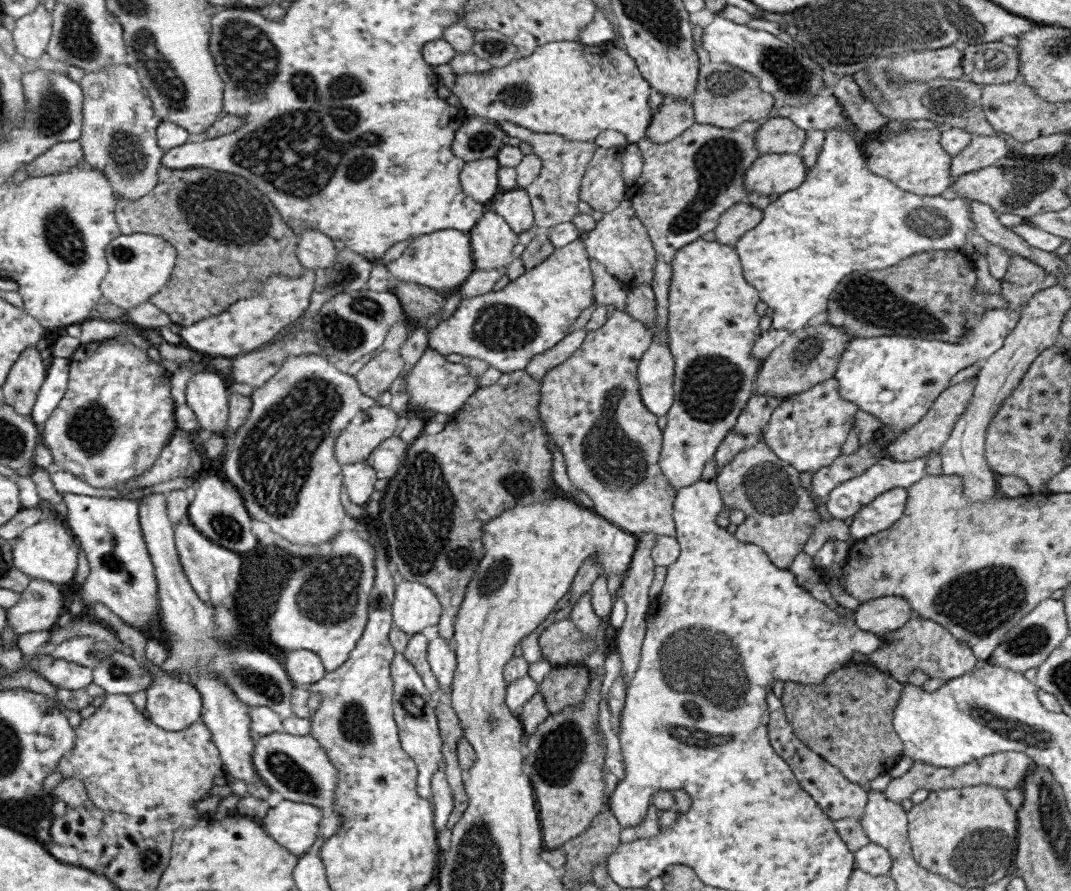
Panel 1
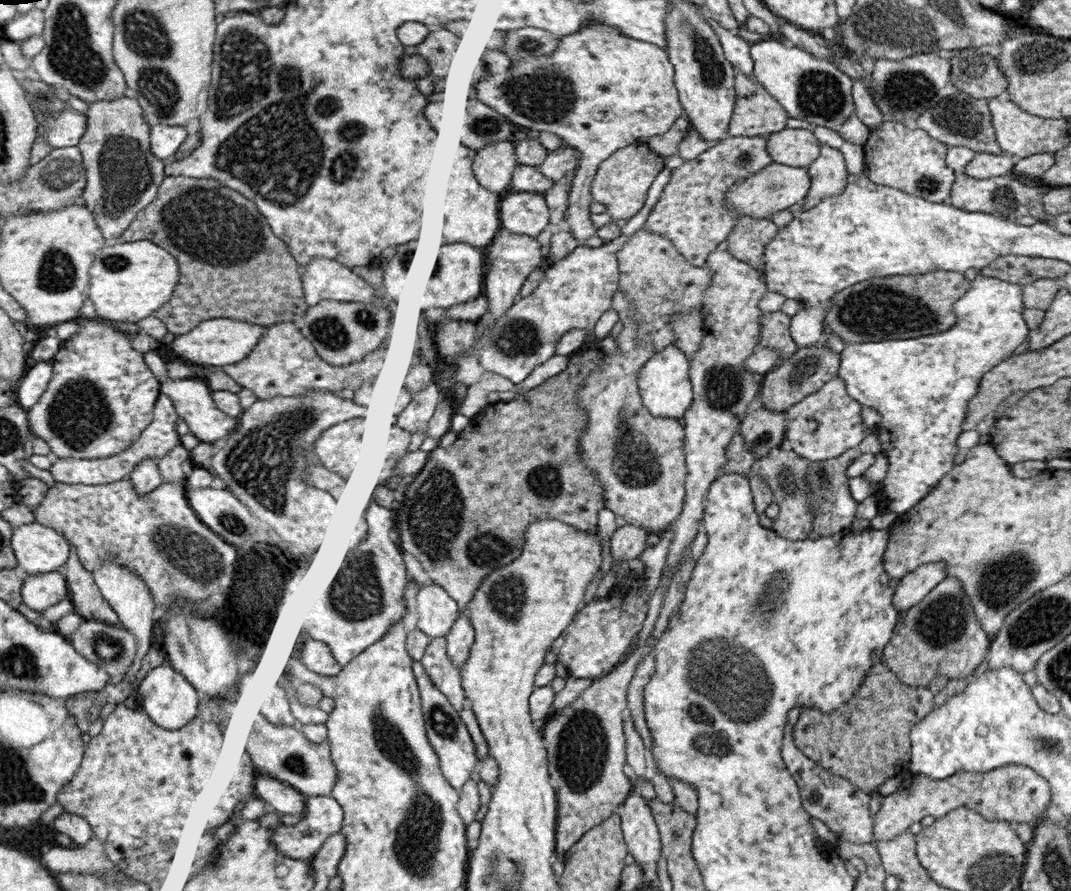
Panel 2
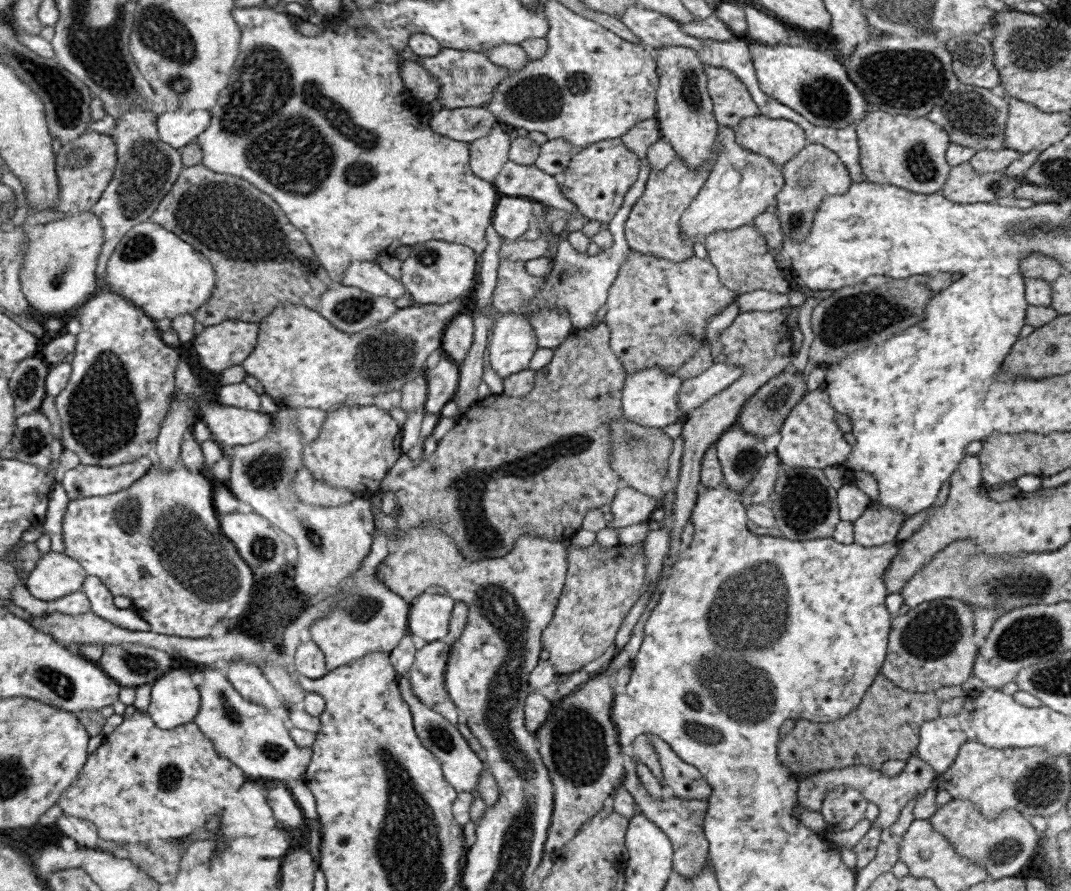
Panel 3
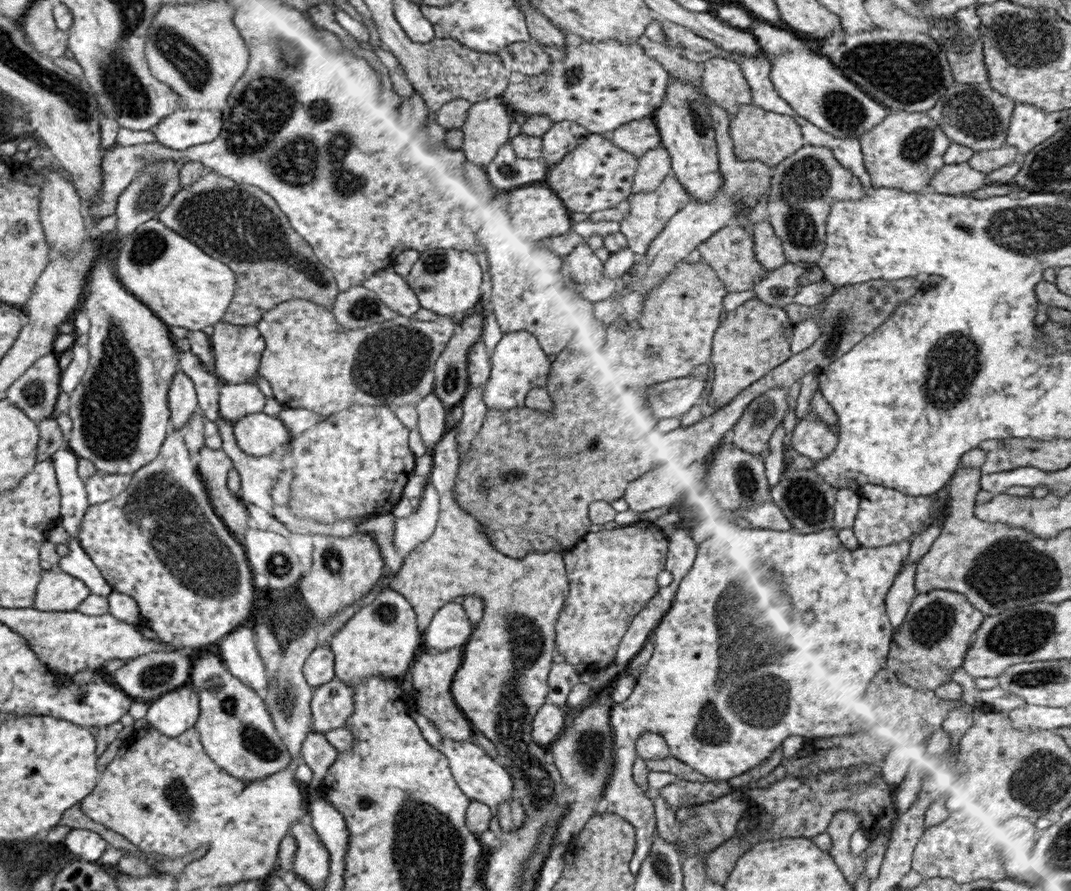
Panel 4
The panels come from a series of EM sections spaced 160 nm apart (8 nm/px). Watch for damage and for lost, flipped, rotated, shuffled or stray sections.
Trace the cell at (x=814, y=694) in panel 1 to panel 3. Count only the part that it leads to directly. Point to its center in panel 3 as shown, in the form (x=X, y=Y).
(x=886, y=726)

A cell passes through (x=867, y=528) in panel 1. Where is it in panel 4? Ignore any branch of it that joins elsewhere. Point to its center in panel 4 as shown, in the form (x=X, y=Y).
(x=962, y=362)

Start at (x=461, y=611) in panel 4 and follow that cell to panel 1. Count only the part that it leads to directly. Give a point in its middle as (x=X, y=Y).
(x=417, y=607)

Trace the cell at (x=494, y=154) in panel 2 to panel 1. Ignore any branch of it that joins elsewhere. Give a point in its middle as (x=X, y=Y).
(x=481, y=179)

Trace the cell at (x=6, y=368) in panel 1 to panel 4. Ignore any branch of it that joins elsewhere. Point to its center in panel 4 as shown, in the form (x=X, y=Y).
(x=2, y=451)

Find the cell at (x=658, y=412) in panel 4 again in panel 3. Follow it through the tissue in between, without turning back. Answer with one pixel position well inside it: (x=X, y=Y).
(x=691, y=393)

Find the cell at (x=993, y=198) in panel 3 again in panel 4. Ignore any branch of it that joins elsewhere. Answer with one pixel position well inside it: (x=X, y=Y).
(x=955, y=179)

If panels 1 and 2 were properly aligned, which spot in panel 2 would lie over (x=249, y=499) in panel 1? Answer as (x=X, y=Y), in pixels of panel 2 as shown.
(x=234, y=489)

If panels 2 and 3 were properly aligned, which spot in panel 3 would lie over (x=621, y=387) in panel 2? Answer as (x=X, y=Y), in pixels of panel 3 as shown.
(x=609, y=386)

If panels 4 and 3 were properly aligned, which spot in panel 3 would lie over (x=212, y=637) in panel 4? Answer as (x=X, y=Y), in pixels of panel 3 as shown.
(x=208, y=632)

